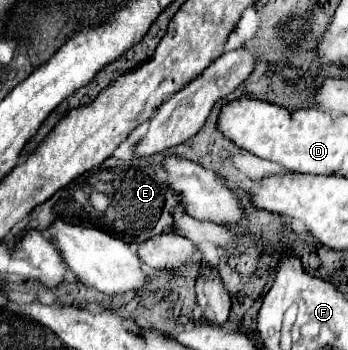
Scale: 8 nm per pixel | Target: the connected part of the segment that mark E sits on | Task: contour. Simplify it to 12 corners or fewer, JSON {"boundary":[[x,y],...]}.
{"boundary":[[110,157],[34,209],[128,245],[172,233],[162,173]]}

